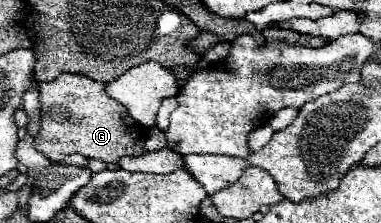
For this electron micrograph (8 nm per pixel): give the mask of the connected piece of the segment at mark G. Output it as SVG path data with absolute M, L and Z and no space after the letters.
M60 74L54 82L40 84L42 130L34 140L36 148L50 162L60 162L64 156L82 154L106 164L118 164L122 156L142 156L146 152L146 128L128 116L128 110L112 100L106 84L82 74Z

